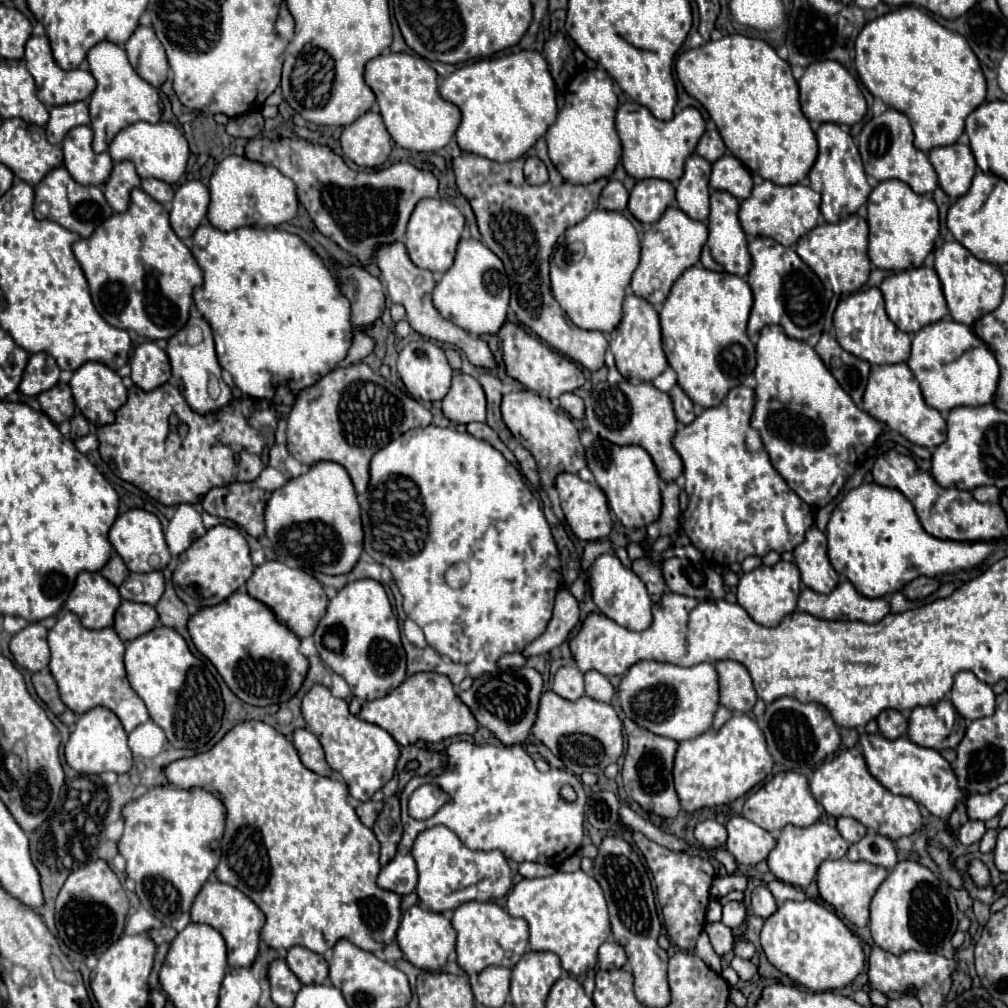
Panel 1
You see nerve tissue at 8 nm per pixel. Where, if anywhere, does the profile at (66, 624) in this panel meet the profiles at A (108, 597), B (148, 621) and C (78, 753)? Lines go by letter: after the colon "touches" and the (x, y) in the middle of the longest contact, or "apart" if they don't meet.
A: touches (82, 624)
B: touches (118, 635)
C: touches (108, 709)

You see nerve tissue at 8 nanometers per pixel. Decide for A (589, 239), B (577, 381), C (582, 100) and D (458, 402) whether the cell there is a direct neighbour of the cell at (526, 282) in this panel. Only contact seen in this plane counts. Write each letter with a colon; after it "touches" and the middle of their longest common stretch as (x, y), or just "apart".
A: touches (550, 284)
B: touches (547, 344)
C: touches (560, 172)
D: apart

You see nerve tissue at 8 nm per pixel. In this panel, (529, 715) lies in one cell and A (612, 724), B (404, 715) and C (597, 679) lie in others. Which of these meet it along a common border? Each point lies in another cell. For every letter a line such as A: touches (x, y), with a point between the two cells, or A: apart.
A: touches (537, 709)
B: touches (467, 707)
C: apart

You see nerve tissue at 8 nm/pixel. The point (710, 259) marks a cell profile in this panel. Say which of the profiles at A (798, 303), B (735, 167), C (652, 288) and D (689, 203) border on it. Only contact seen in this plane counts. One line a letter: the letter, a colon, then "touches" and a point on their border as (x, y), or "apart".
A: touches (750, 257)
B: touches (727, 191)
C: touches (705, 242)
D: touches (709, 206)

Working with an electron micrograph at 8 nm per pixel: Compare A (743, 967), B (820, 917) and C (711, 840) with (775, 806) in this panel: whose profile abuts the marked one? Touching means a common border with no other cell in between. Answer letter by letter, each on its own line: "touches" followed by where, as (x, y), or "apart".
A: apart
B: apart
C: apart

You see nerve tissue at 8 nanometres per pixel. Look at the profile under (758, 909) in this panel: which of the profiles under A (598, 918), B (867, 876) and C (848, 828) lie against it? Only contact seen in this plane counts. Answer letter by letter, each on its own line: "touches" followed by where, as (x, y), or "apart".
A: apart
B: apart
C: apart

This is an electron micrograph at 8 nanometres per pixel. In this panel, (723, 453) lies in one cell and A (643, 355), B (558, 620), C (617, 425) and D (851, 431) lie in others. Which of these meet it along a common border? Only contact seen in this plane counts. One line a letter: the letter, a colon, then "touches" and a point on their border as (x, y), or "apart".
A: apart
B: apart
C: touches (677, 452)
D: touches (769, 457)

